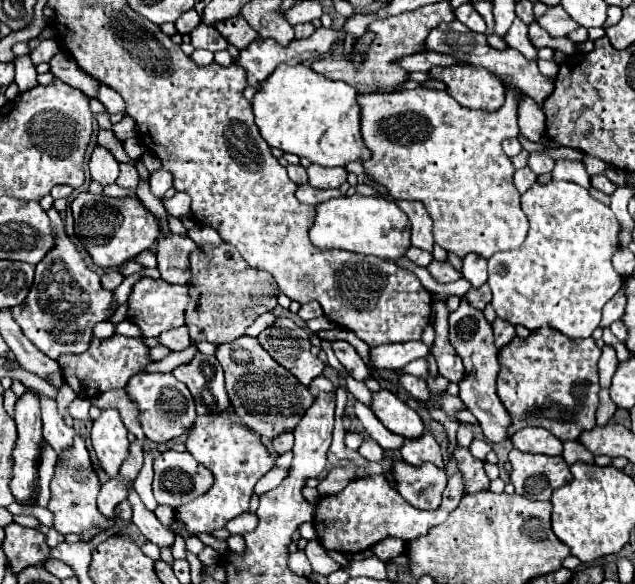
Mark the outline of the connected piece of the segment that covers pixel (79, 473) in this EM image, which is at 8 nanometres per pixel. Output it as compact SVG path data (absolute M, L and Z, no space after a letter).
M75 434L73 438L73 446L59 454L59 460L55 464L55 474L51 478L51 500L47 504L47 508L53 514L53 528L61 534L69 534L69 532L83 532L83 528L91 528L91 524L99 524L99 520L103 520L103 516L99 516L97 512L97 494L99 494L99 478L93 470L89 452L85 448L85 440Z

